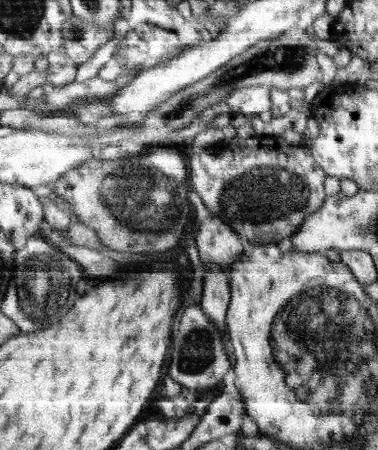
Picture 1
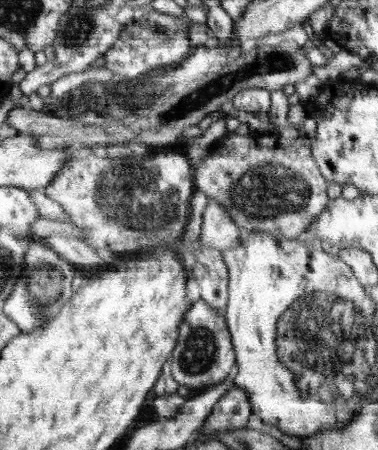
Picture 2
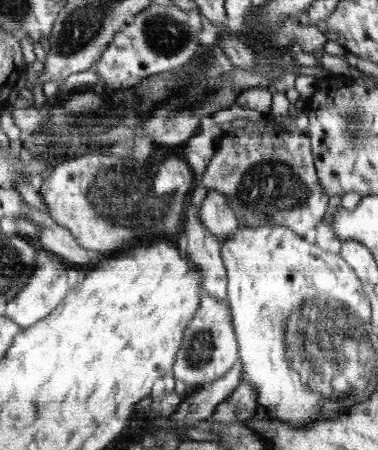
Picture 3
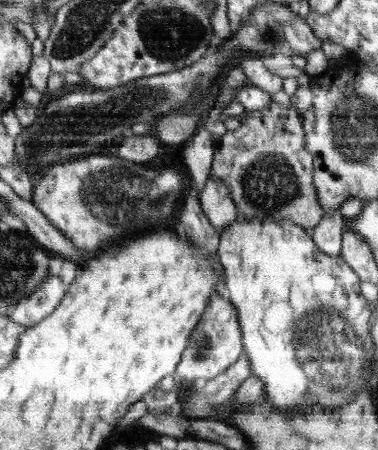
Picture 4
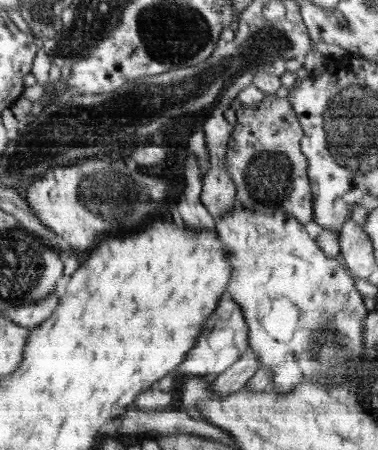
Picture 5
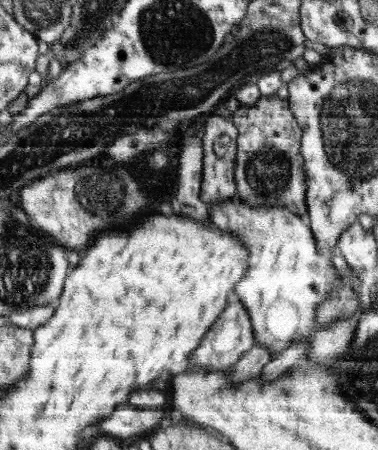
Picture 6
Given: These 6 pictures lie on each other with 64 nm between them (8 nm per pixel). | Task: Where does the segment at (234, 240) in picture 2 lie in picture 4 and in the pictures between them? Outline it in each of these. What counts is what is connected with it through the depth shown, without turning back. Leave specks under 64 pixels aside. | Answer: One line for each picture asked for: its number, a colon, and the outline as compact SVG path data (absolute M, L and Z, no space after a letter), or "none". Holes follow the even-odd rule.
3: M207 190L207 196L203 198L199 210L199 218L201 224L207 228L207 232L211 232L219 244L239 230L239 220L227 206L225 196L215 190Z
4: M213 176L207 178L205 188L199 194L199 204L201 204L201 210L205 212L205 218L219 234L221 234L221 228L231 226L237 220L237 210L231 200L231 192L227 184L223 184Z

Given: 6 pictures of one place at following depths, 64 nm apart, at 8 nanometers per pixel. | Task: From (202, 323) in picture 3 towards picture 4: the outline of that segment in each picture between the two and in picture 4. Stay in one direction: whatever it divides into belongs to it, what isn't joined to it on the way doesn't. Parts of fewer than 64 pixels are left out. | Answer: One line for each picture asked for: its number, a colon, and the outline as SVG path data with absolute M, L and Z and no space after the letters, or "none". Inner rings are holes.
4: M227 290L221 294L211 296L211 304L203 318L197 322L195 332L191 332L191 340L187 344L187 350L181 354L181 360L175 368L177 382L187 380L195 386L201 386L207 380L215 380L215 376L221 376L231 364L239 360L243 350L243 326L239 326L239 310L231 306L227 300Z

